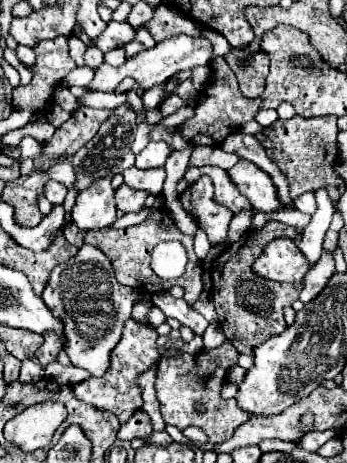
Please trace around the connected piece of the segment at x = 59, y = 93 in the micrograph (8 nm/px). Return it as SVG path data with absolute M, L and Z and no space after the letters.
M59 86L54 94L55 104L61 106L64 110L72 112L79 106L78 100L70 93L69 89Z

